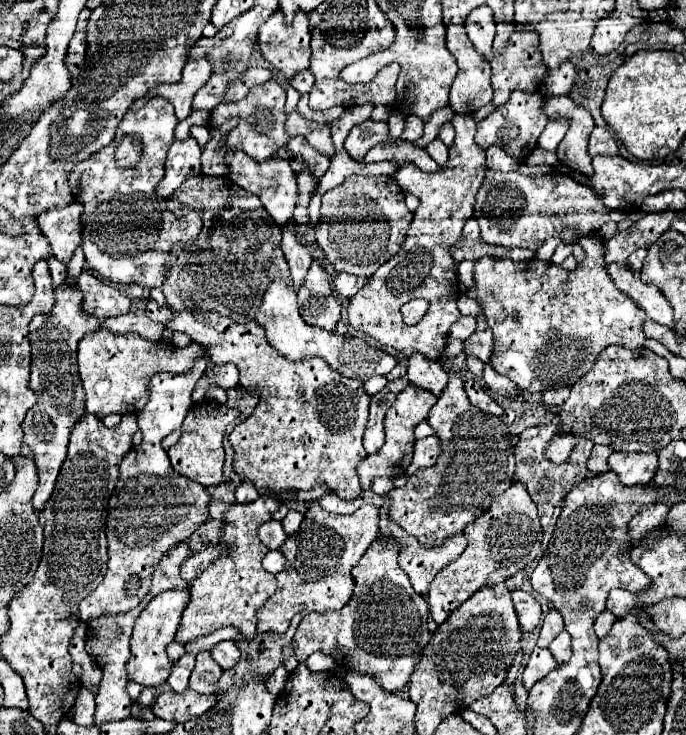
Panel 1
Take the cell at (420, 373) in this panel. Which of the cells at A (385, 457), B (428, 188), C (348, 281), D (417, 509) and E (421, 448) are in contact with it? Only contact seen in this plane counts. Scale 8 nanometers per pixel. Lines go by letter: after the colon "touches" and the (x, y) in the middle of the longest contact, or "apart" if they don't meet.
A: touches (423, 388)
B: touches (424, 355)
C: apart
D: touches (447, 383)
E: apart

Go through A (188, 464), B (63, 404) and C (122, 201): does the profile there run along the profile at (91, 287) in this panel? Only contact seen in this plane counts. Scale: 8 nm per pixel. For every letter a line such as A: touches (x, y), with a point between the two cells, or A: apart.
A: apart
B: touches (83, 302)
C: touches (102, 278)

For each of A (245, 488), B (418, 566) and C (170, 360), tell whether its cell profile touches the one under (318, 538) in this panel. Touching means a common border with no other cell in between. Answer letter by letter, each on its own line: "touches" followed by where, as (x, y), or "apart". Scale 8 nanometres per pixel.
A: apart
B: touches (378, 522)
C: apart

